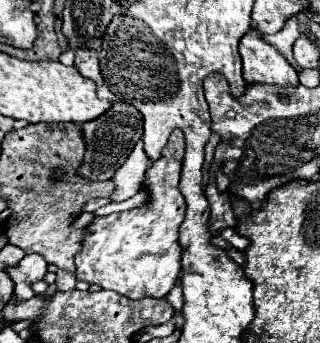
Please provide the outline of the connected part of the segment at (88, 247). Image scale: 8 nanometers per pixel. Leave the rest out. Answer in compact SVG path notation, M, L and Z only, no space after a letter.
M174 130L168 144L162 150L162 156L146 170L144 186L146 186L146 190L150 190L150 202L142 208L134 208L128 212L96 218L88 226L88 230L92 234L86 236L84 246L82 246L80 254L76 256L76 278L78 280L84 280L88 284L98 284L104 290L118 292L118 294L132 298L132 300L140 300L146 296L164 298L172 290L172 286L180 278L182 248L178 244L178 228L186 218L186 200L178 188L182 158L184 158L184 134L180 130Z

